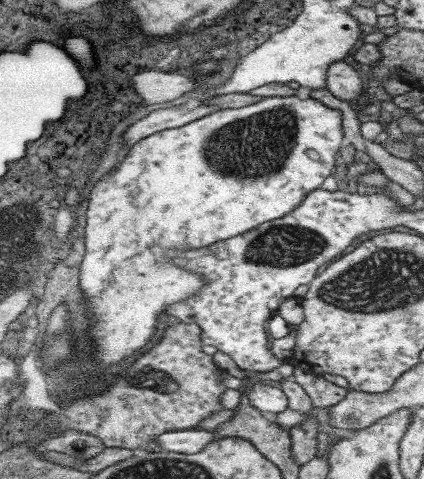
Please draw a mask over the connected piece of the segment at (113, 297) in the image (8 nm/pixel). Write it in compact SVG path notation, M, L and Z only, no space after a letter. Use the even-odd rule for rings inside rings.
M296 93L296 94L295 94L295 95L290 95L290 96L271 96L271 97L264 97L264 98L261 98L261 99L260 99L260 100L259 100L259 101L256 101L256 102L255 102L255 103L252 103L252 104L249 104L249 105L246 105L246 106L245 106L245 107L238 107L238 108L237 108L237 109L231 109L231 108L229 108L229 109L221 109L221 110L217 110L217 111L213 111L213 112L211 112L211 113L210 113L210 114L209 114L209 115L206 115L206 116L205 116L205 117L202 117L202 118L201 118L201 119L198 119L198 120L197 120L197 121L192 121L192 122L191 122L191 123L188 123L188 124L187 124L187 125L184 125L184 126L183 126L183 127L176 127L176 128L175 128L175 129L166 129L166 130L165 130L165 131L160 131L160 132L159 132L159 133L154 133L154 134L153 134L153 135L152 135L152 136L149 136L149 137L146 137L146 138L145 138L145 139L141 139L141 141L138 141L138 142L137 142L137 143L136 143L136 144L135 144L135 145L134 145L134 146L133 146L133 147L132 147L132 148L131 148L131 149L130 149L130 150L129 150L129 152L128 152L128 154L127 154L127 155L126 155L126 156L125 156L125 157L124 157L124 160L123 160L123 162L122 162L122 163L121 163L121 164L120 164L120 166L119 166L119 168L117 168L117 171L115 171L115 169L114 169L114 170L113 170L113 171L112 171L112 172L111 172L111 171L109 171L109 172L107 172L107 174L105 174L105 176L103 176L103 178L101 178L101 180L99 180L99 182L97 182L97 184L95 184L95 186L94 186L94 187L93 187L93 189L92 189L92 190L91 190L91 194L90 194L90 202L89 202L89 205L91 205L91 207L89 207L89 206L88 206L88 209L87 209L87 212L86 212L86 217L87 217L87 222L86 222L86 227L85 227L85 246L86 246L86 249L85 249L85 253L84 253L84 258L83 258L83 260L82 260L82 262L81 262L81 265L80 265L80 270L79 270L79 280L80 280L80 286L81 286L81 290L82 290L82 291L83 291L83 294L84 294L84 295L83 295L83 296L84 296L84 300L85 300L85 312L86 312L86 314L85 314L85 315L86 315L86 319L87 319L87 321L88 321L88 322L89 322L89 323L91 323L91 324L88 324L88 325L89 325L89 327L88 327L88 329L89 329L89 332L86 332L86 333L84 333L84 334L83 334L83 339L85 339L85 341L88 341L88 347L90 347L90 348L91 348L91 351L92 351L92 353L93 353L93 354L92 354L92 355L93 355L93 356L91 356L91 357L90 357L90 360L91 360L91 361L93 361L93 363L95 363L95 364L90 364L90 365L92 365L92 366L93 366L93 365L95 365L95 367L94 367L94 370L92 370L92 371L90 371L90 372L89 372L89 373L88 373L88 377L87 377L87 378L86 378L86 374L85 374L85 382L83 382L83 386L81 386L81 388L79 388L79 391L83 391L83 390L84 390L84 391L85 391L85 392L86 392L86 393L89 393L89 391L88 391L88 390L87 390L87 389L89 389L89 387L91 387L91 385L93 385L93 383L101 383L101 381L102 381L102 382L103 382L103 383L107 383L107 382L108 382L108 379L109 379L109 375L113 375L113 374L114 374L114 372L115 372L115 371L116 371L116 370L117 370L117 369L118 369L118 368L120 368L120 367L121 367L121 363L123 363L123 361L127 361L127 359L131 359L131 357L135 357L135 355L137 355L137 353L141 353L141 351L143 351L143 349L145 349L145 347L150 347L150 348L151 348L151 339L153 339L153 337L155 337L155 335L157 335L157 323L159 323L159 315L161 315L161 313L163 313L163 311L165 311L165 313L167 313L167 309L169 309L169 307L171 307L171 305L175 305L175 302L181 302L181 301L185 301L185 299L189 299L189 297L193 297L193 294L196 294L196 293L197 293L197 292L198 292L198 291L199 291L199 290L200 290L200 289L201 289L201 288L202 288L202 287L203 287L203 286L204 286L204 285L205 285L205 284L206 284L206 277L204 277L204 275L200 275L200 273L196 273L196 271L188 271L188 269L184 269L184 267L182 267L182 265L183 265L183 263L179 263L179 265L177 265L177 263L175 263L175 261L173 261L173 259L169 259L169 255L165 255L165 253L167 253L167 251L189 251L189 249L197 249L197 247L207 247L207 245L211 245L211 243L215 243L215 241L221 241L221 239L227 239L227 238L232 238L232 237L235 237L235 236L237 236L237 235L241 235L241 234L242 234L242 233L245 233L245 232L248 232L248 231L249 231L249 230L250 230L250 229L253 229L253 228L255 228L255 227L256 227L256 225L259 225L259 224L265 224L265 223L267 223L267 222L268 222L268 221L271 221L271 220L272 220L272 219L279 219L279 218L280 218L280 217L283 217L283 216L284 216L284 215L287 215L287 214L288 214L288 213L289 213L289 212L292 212L292 211L293 211L293 209L295 209L295 208L296 208L296 207L297 207L297 206L298 206L298 205L299 205L299 204L300 204L300 203L301 203L301 200L302 200L302 199L303 199L303 198L304 198L304 197L305 197L305 194L306 194L306 193L309 193L309 192L310 192L310 191L313 191L313 190L314 190L314 189L317 189L317 188L319 188L319 187L320 187L320 185L321 185L321 182L322 182L322 181L323 181L323 180L324 180L324 179L325 179L325 178L326 178L326 177L327 177L327 176L329 176L329 175L331 175L331 174L332 174L332 173L333 173L333 169L334 169L334 161L335 161L335 159L334 159L334 158L333 158L333 157L335 157L335 153L337 153L337 152L338 152L338 151L339 151L339 147L340 147L340 146L342 146L342 145L343 145L343 143L342 143L342 141L343 141L343 139L344 139L344 137L343 137L343 134L342 134L342 133L341 133L341 126L340 126L340 121L341 121L341 112L340 112L340 111L339 111L339 110L332 110L332 109L330 109L330 108L327 108L327 107L326 107L326 106L325 106L325 105L323 105L323 103L321 103L321 102L319 102L319 101L318 101L318 100L314 100L314 99L313 99L313 98L310 98L310 97L307 97L307 96L305 96L305 95L303 95L303 94L301 94L301 93ZM151 247L153 247L153 249L155 249L155 251L153 251L153 253L147 253L147 251L149 251L149 249L151 249Z

